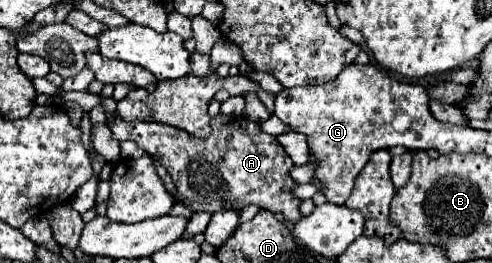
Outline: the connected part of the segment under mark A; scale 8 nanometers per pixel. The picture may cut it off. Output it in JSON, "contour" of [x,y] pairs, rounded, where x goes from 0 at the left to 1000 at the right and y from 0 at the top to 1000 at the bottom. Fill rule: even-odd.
{"contour":[[[234,433],[230,464],[217,464],[217,479],[234,532],[270,532],[315,601],[360,700],[356,760],[376,768],[396,806],[445,806],[522,776],[555,814],[575,814],[583,844],[604,844],[612,829],[612,760],[591,745],[591,715],[600,707],[587,669],[587,639],[596,631],[591,601],[563,548],[559,517],[539,510],[522,464],[498,441],[445,433],[429,449],[433,502],[413,532],[339,471],[254,464],[242,433]]]}

